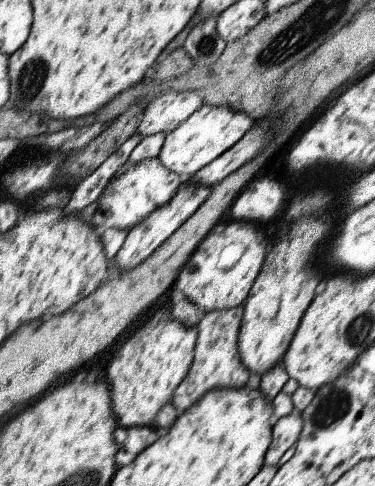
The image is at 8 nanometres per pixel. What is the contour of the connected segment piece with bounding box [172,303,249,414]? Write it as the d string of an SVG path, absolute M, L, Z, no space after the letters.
M244 303L234 308L211 310L203 313L197 324L199 333L195 344L195 357L188 374L173 392L172 402L182 414L208 391L218 387L242 388L248 382L249 372L238 352L237 334L240 332Z

